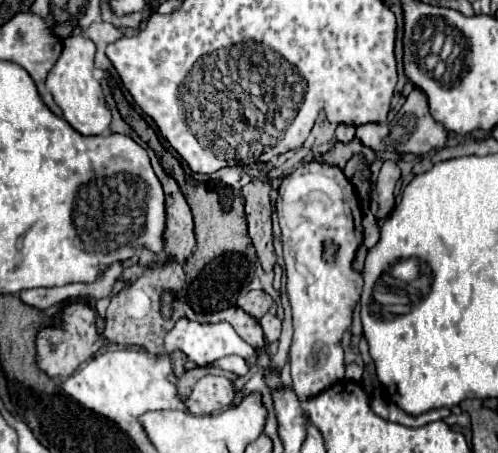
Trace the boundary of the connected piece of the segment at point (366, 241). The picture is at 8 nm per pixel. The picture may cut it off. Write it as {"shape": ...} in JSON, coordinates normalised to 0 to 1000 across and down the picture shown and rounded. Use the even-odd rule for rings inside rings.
{"shape":[[[737,466],[729,475],[729,541],[737,550],[753,545],[761,536],[761,497],[757,497],[757,483],[745,466]]]}

